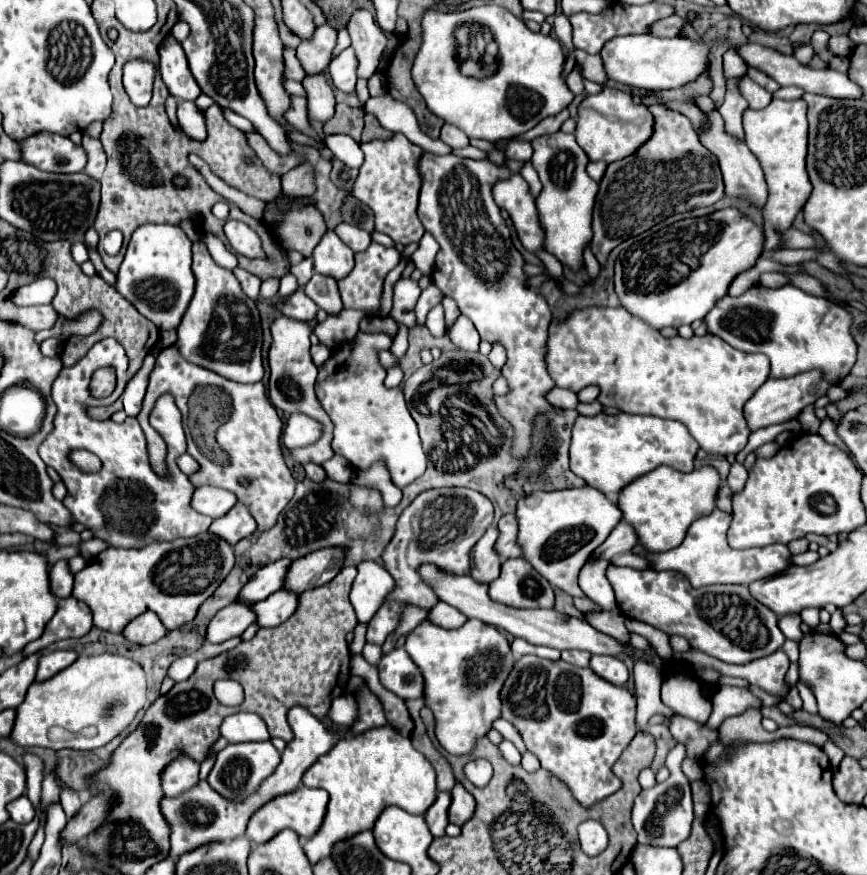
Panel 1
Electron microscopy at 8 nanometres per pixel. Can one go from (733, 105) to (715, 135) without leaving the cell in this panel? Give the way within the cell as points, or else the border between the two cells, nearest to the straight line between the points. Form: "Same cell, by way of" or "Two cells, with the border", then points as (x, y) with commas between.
Two cells, with the border (717, 109), (720, 113), (720, 116), (722, 116), (723, 118), (724, 130), (727, 132), (727, 135), (733, 136), (738, 140), (745, 141)

